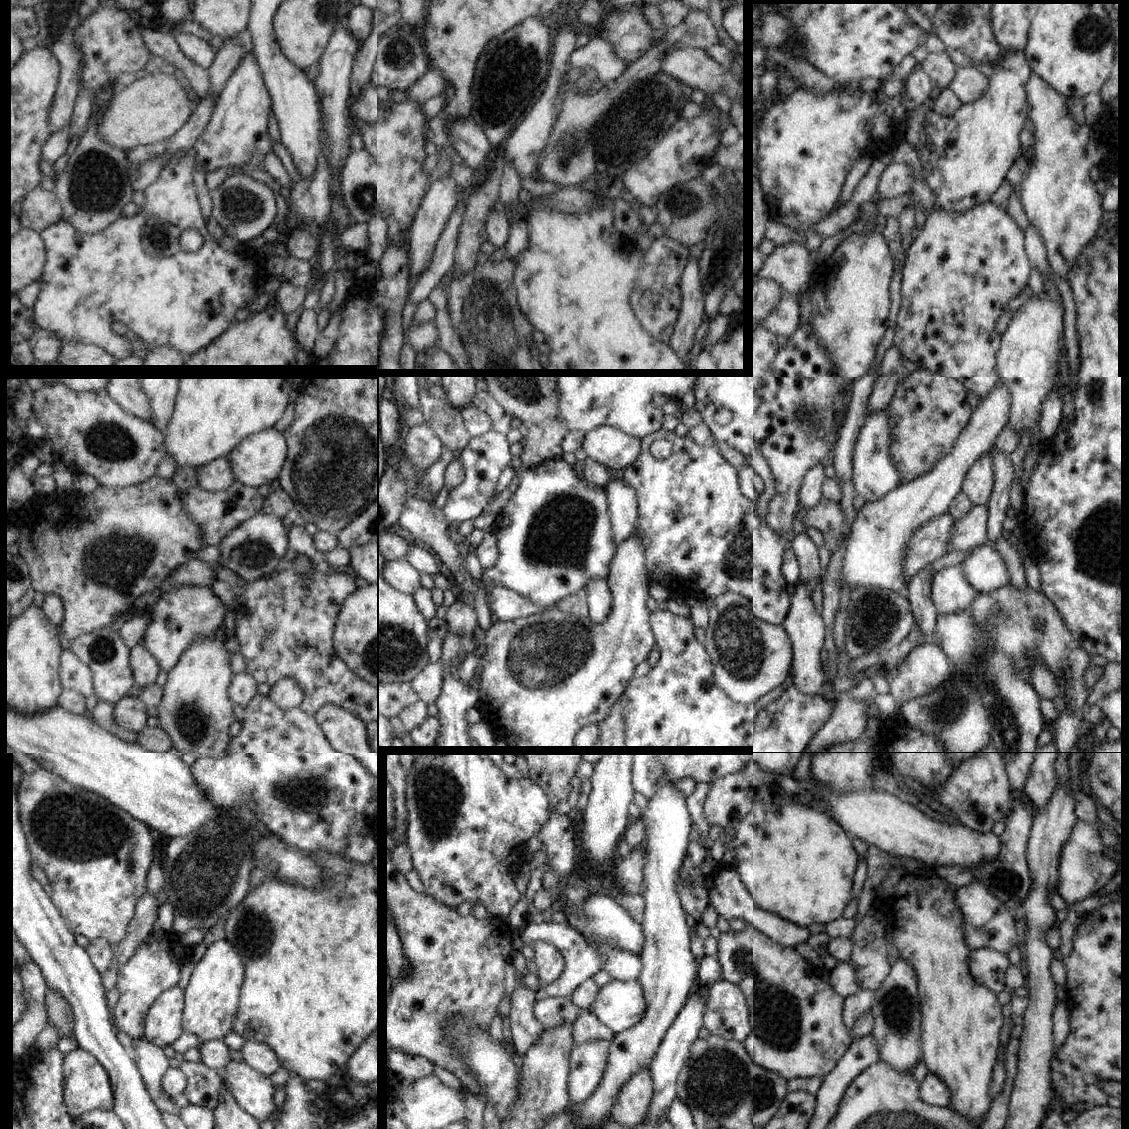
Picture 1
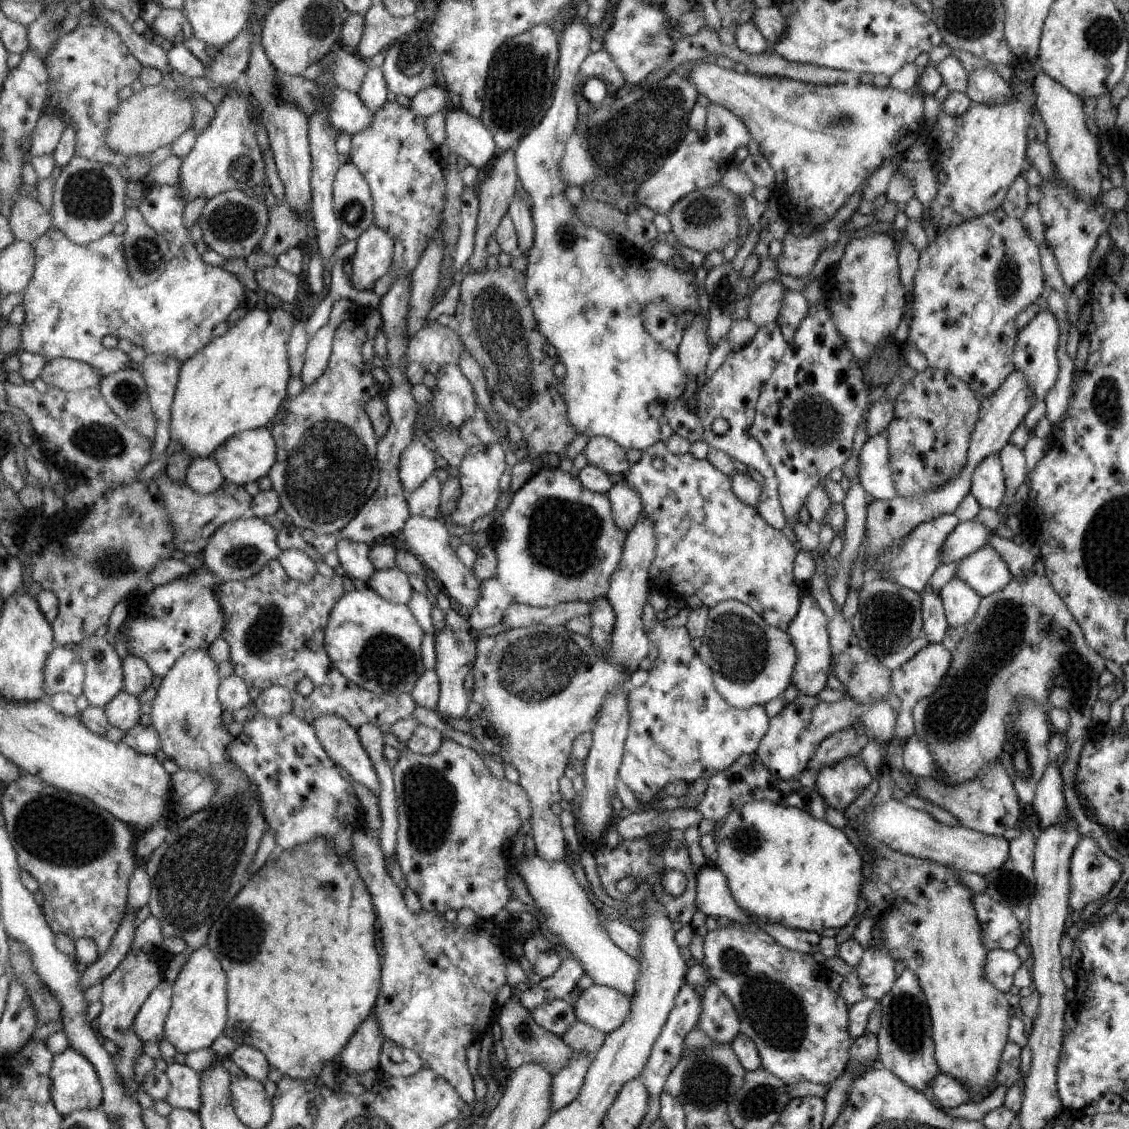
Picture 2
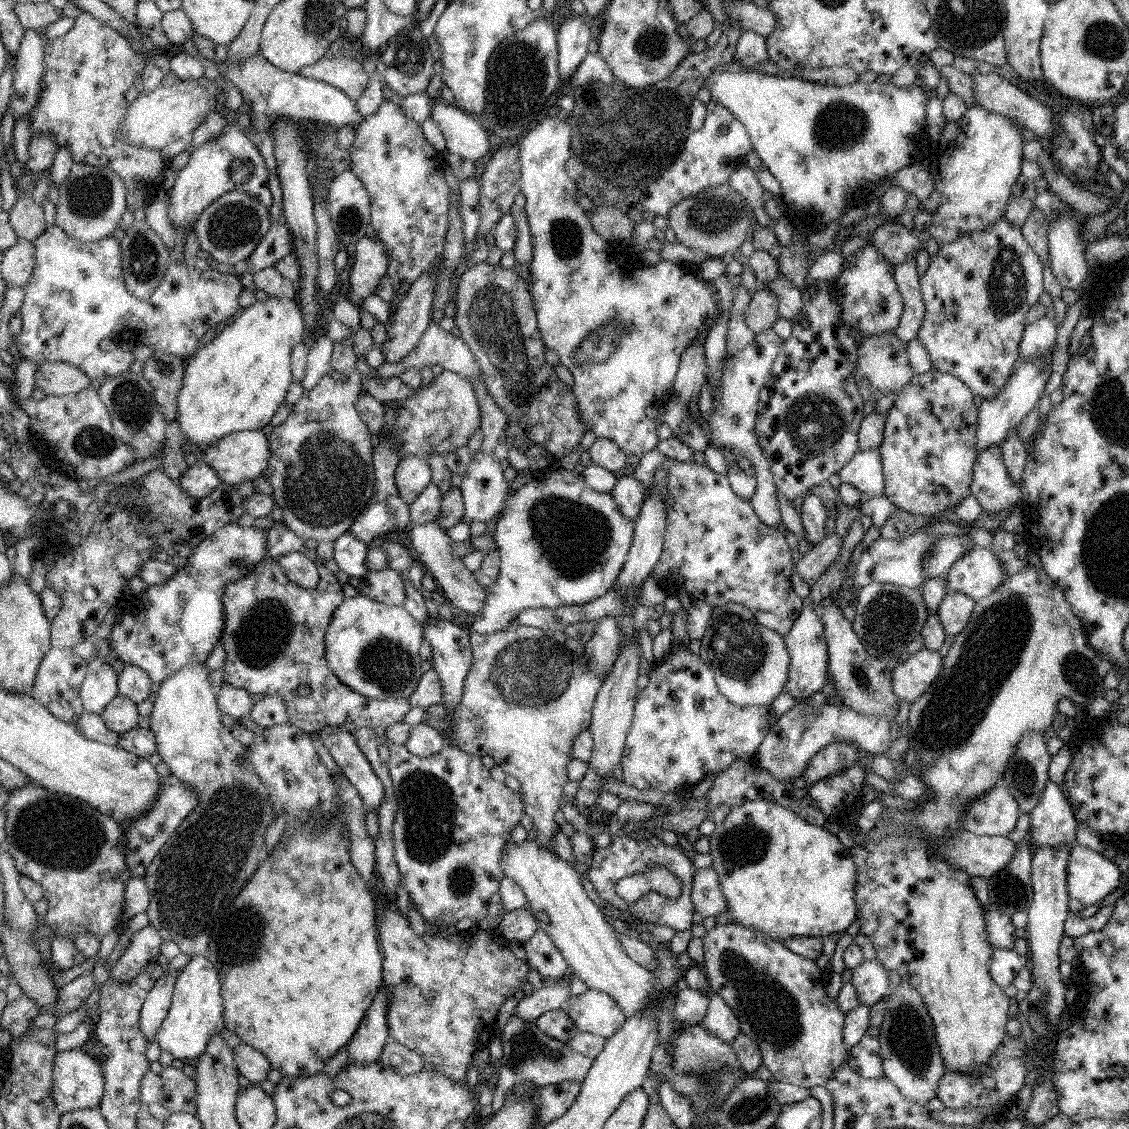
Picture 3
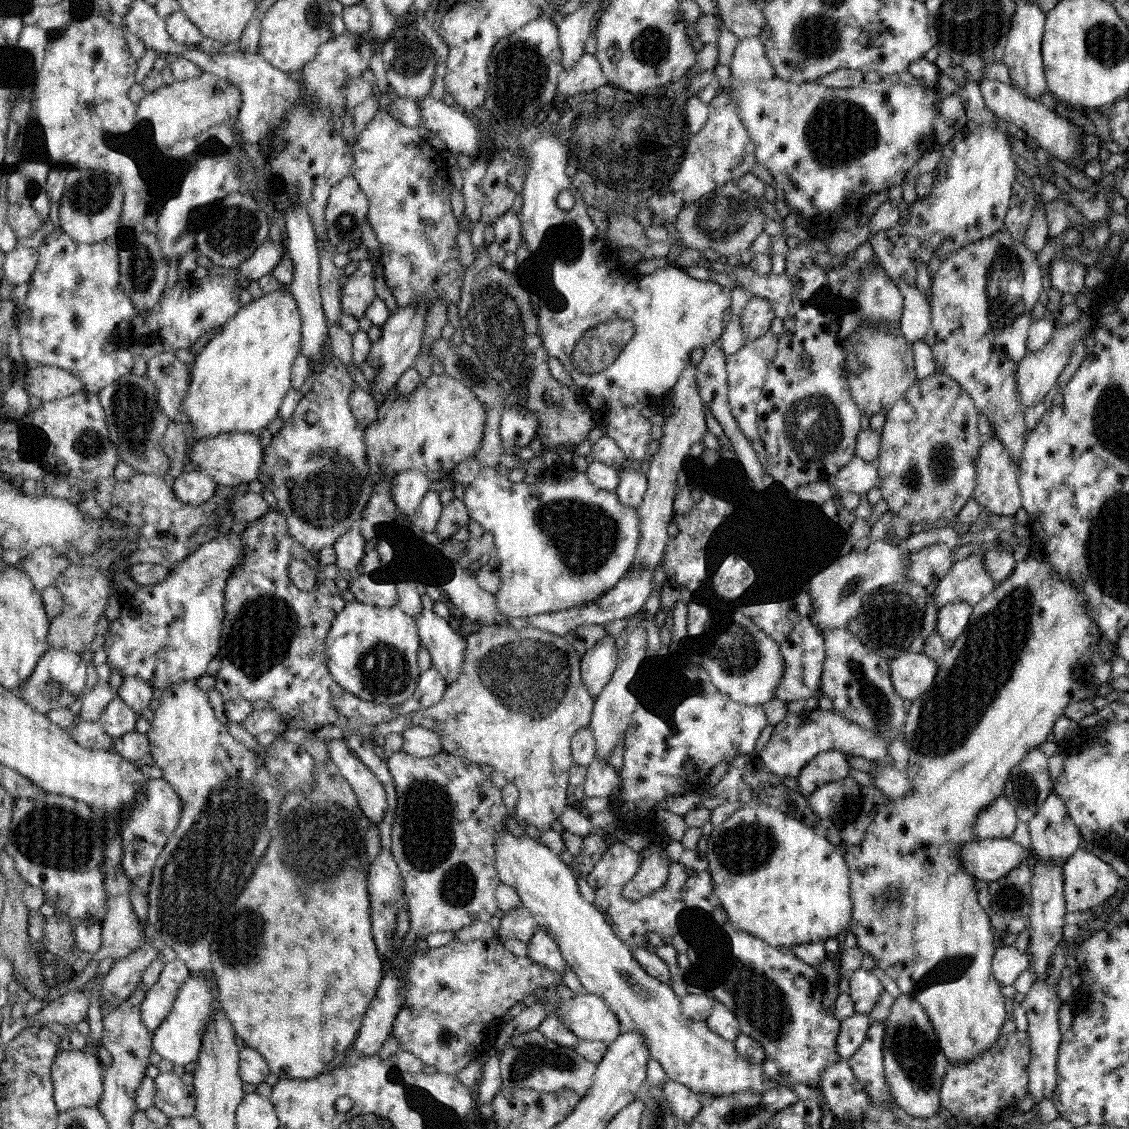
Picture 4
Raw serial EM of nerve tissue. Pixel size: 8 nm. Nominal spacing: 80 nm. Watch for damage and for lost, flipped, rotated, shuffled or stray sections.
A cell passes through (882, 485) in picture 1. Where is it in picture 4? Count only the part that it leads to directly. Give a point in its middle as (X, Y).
(860, 477)

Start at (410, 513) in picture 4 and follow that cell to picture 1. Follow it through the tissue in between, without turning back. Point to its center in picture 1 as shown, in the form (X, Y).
(423, 447)

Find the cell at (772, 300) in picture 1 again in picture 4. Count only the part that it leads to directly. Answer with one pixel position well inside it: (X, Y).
(755, 320)

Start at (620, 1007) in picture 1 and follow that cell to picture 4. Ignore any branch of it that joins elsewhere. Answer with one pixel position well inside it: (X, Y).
(590, 1017)

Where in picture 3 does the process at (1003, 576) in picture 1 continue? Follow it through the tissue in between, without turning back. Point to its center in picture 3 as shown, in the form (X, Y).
(978, 574)

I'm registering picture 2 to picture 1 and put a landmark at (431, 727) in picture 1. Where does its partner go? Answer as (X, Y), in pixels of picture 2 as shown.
(429, 734)

